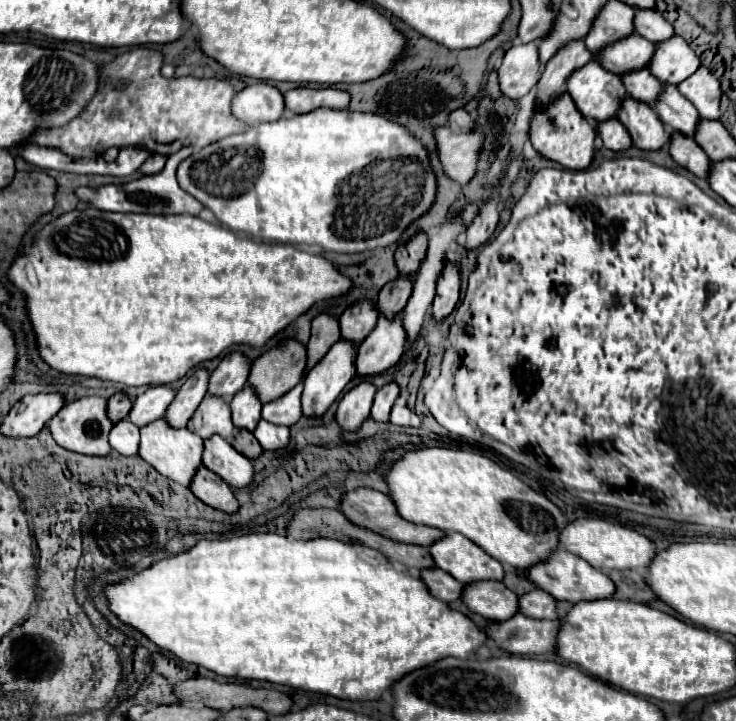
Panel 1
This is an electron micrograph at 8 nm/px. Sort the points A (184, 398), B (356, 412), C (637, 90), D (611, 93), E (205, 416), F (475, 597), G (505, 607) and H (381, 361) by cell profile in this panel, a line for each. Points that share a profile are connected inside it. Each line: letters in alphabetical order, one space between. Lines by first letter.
A
B
C
D
E
F G
H

